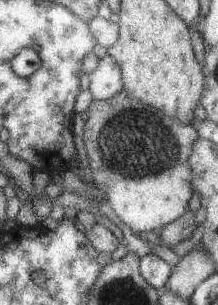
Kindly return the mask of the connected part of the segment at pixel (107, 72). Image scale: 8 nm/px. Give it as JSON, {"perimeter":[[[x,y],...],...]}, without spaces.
{"perimeter":[[[109,55],[89,75],[88,90],[94,100],[108,100],[123,90],[121,71]]]}

